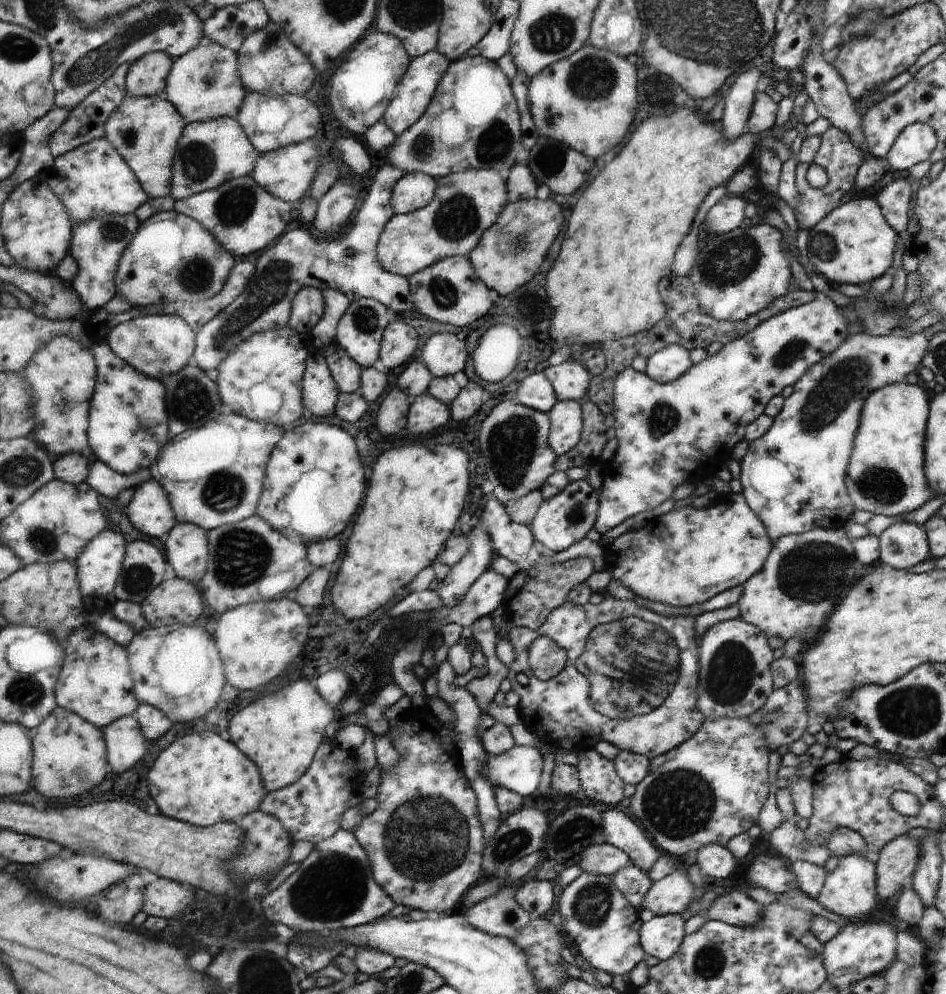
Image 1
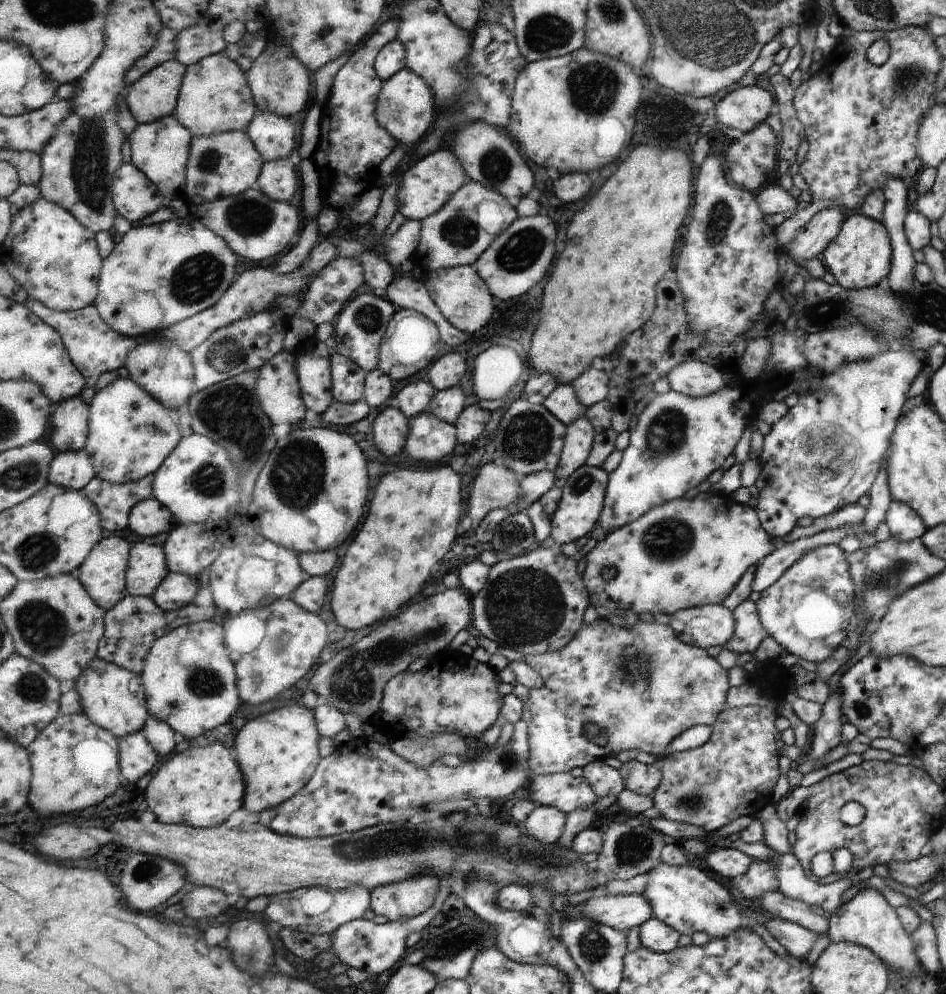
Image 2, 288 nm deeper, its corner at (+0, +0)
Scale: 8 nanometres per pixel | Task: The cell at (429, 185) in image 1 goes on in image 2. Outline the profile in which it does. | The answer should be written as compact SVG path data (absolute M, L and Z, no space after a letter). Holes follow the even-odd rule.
M437 150L433 154L429 154L427 158L415 162L409 166L407 172L403 172L401 176L401 190L399 190L399 212L407 216L407 220L425 220L431 218L433 214L437 214L439 210L443 210L443 206L447 206L447 202L451 202L451 198L469 182L469 176L463 168L463 164L459 162L455 152L445 152L445 150Z

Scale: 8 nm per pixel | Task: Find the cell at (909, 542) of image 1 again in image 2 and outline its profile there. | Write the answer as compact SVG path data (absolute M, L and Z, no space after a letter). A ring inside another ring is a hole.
M903 502L889 504L889 510L885 514L885 524L889 528L891 538L903 544L917 540L927 532L927 526L921 522L921 518L913 512L913 508L909 508Z

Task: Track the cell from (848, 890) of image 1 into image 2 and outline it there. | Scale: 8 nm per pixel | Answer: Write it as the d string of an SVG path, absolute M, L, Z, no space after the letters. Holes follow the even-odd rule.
M861 888L857 894L853 894L851 900L843 902L835 912L825 914L829 920L829 928L827 934L831 938L831 942L851 942L857 946L865 946L871 952L875 952L883 962L889 964L889 968L897 970L903 978L913 978L919 976L919 958L915 954L913 948L913 940L911 936L903 930L901 920L897 916L897 912L887 906L887 902L883 900L883 896L873 888Z

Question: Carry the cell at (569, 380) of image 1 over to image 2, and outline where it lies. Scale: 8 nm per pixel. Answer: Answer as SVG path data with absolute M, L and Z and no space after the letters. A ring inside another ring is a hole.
M585 370L579 378L575 378L569 386L573 388L575 392L575 398L579 400L579 404L583 408L589 408L589 406L595 406L599 402L605 400L607 396L607 384L609 384L609 376L601 370Z

